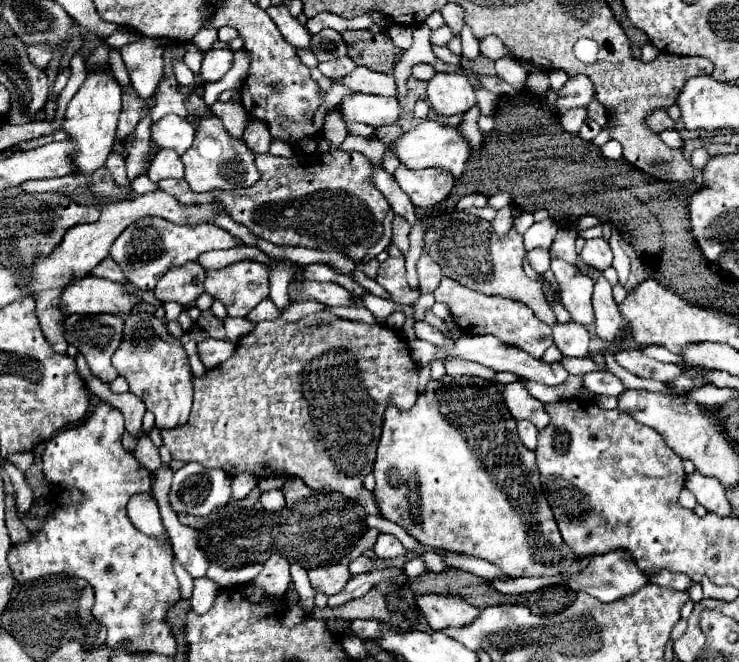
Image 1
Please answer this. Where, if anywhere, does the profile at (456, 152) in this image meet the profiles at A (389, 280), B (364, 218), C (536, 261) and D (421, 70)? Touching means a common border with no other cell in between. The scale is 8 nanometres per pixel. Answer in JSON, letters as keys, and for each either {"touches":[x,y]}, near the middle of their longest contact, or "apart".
{"A":"apart","B":"apart","C":"apart","D":"apart"}

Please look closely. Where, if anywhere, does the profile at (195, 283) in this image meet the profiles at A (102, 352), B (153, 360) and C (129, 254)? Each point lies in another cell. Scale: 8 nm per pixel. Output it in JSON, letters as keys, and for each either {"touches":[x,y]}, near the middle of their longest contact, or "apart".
{"A":"apart","B":"apart","C":{"touches":[173,268]}}

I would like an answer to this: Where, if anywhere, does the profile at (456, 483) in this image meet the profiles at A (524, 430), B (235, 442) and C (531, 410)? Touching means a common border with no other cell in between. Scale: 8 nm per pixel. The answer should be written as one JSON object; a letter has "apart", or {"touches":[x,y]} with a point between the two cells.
{"A":{"touches":[521,439]},"B":{"touches":[383,423]},"C":{"touches":[505,405]}}

